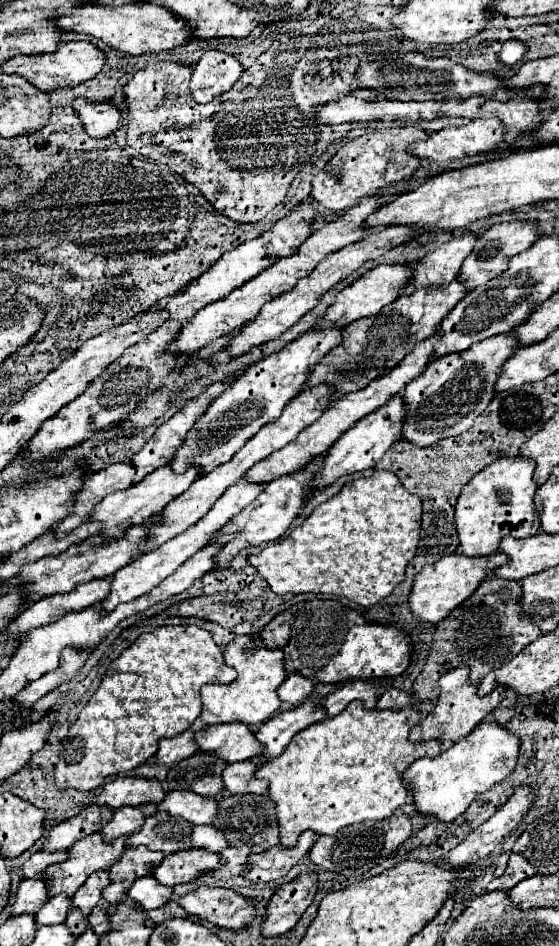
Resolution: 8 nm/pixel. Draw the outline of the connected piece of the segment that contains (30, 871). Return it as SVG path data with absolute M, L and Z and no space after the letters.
M36 852L36 854L32 854L32 858L22 866L24 878L34 878L34 876L40 874L48 864L62 862L62 858L66 858L66 852Z

